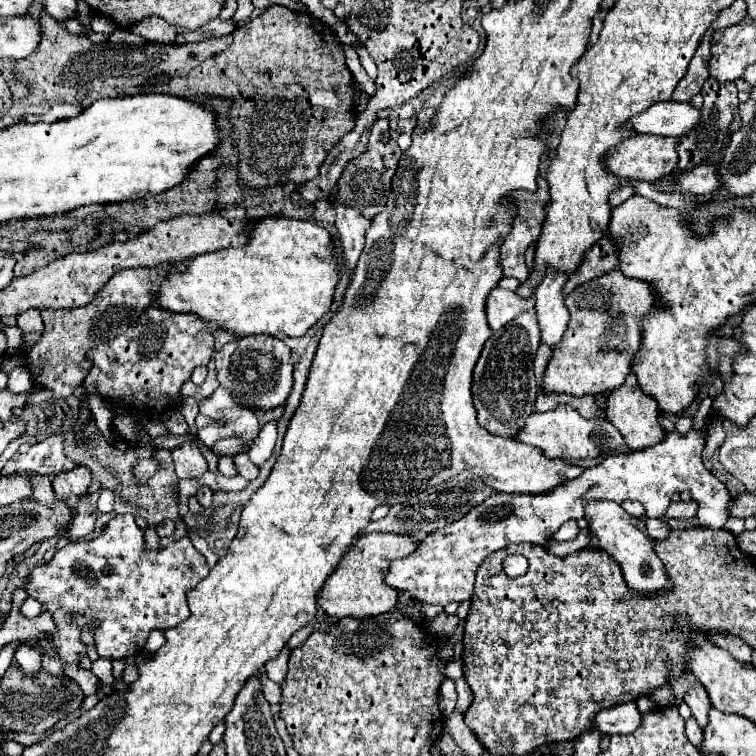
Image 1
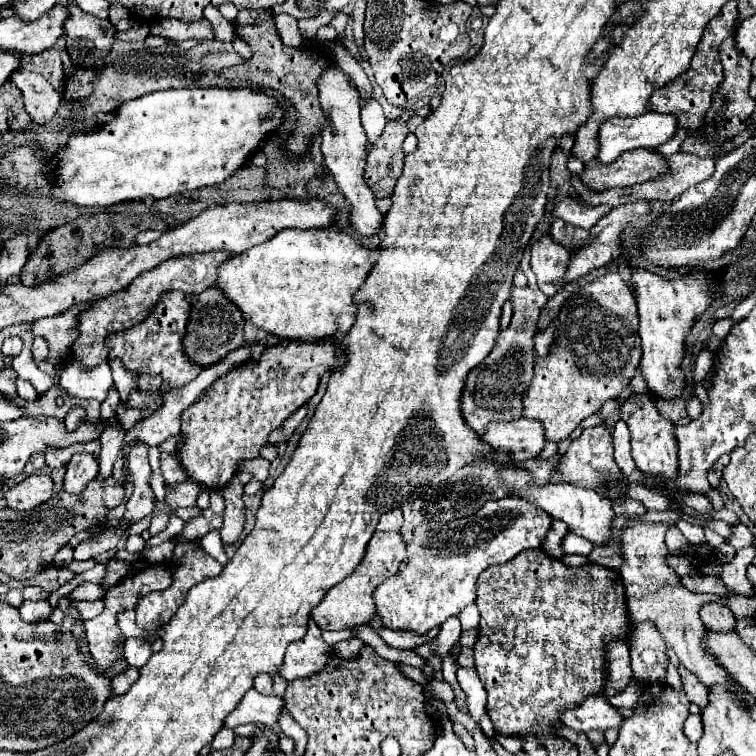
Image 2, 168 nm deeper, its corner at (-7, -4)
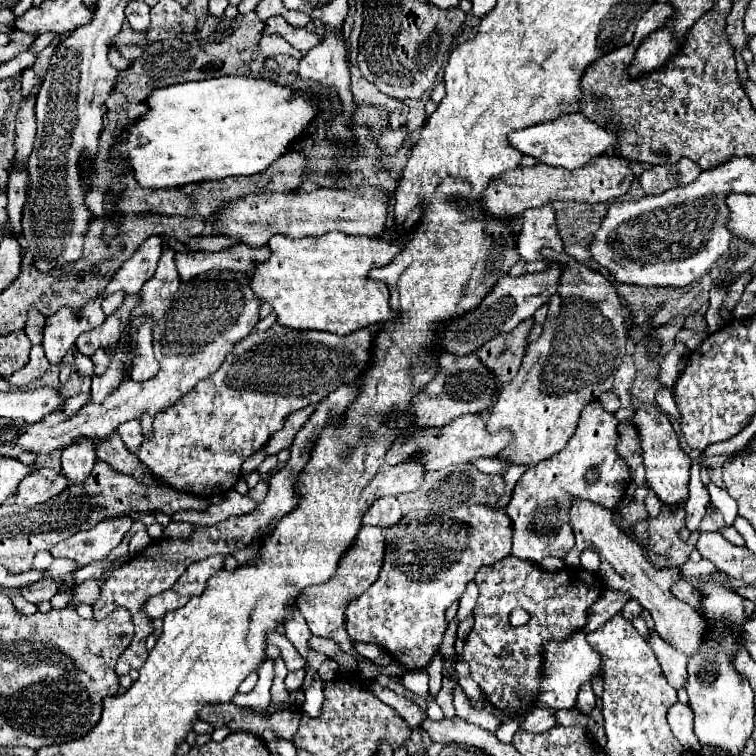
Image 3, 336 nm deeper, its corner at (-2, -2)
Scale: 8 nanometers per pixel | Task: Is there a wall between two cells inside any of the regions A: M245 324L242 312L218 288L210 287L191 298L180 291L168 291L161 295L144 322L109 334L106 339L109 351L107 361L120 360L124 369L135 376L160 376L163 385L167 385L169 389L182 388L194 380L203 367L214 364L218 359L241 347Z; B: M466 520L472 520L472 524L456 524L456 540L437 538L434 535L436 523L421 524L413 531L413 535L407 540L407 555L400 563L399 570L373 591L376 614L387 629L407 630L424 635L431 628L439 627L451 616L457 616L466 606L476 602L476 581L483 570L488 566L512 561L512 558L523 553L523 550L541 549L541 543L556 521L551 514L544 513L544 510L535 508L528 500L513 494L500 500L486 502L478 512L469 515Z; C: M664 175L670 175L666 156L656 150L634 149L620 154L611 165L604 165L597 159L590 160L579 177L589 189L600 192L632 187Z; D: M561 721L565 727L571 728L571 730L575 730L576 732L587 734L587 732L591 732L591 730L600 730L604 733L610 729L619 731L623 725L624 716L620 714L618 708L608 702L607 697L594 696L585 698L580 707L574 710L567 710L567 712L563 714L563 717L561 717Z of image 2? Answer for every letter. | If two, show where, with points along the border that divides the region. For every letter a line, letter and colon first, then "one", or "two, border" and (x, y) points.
A: two, border (190, 298), (191, 309), (183, 336), (183, 350), (194, 361), (203, 366)
B: one
C: one
D: one

